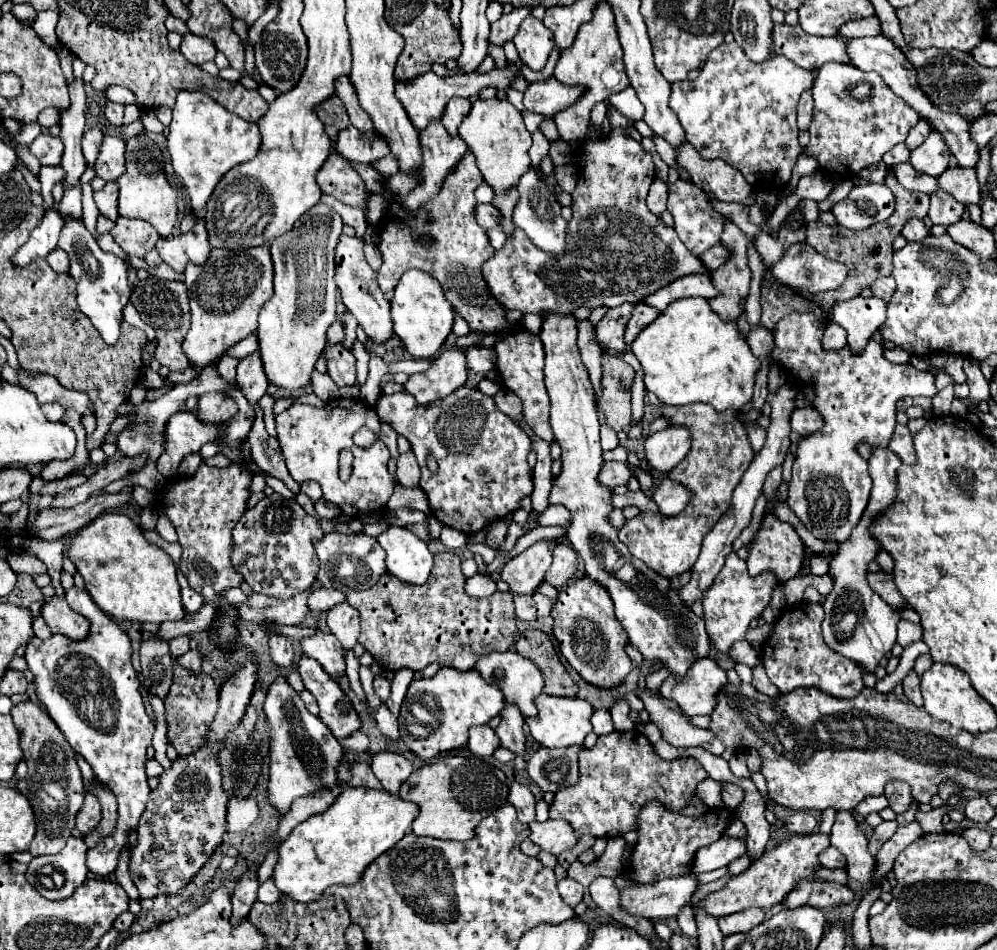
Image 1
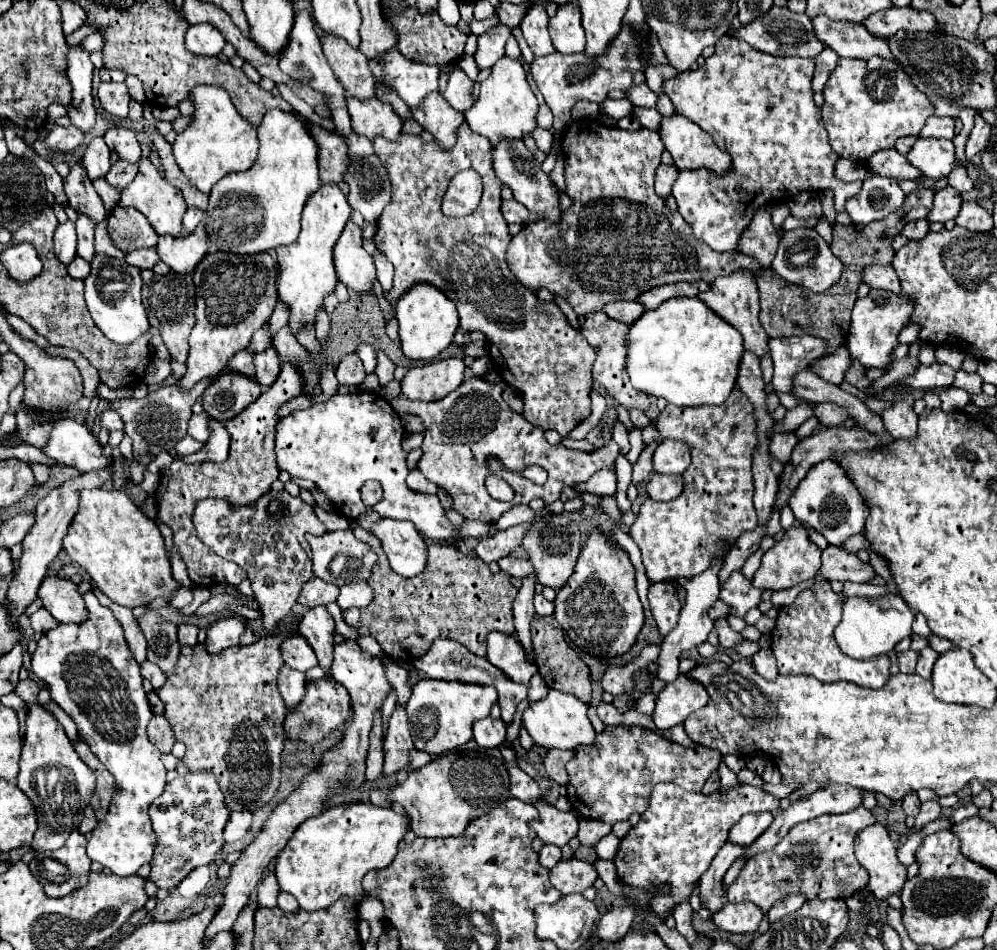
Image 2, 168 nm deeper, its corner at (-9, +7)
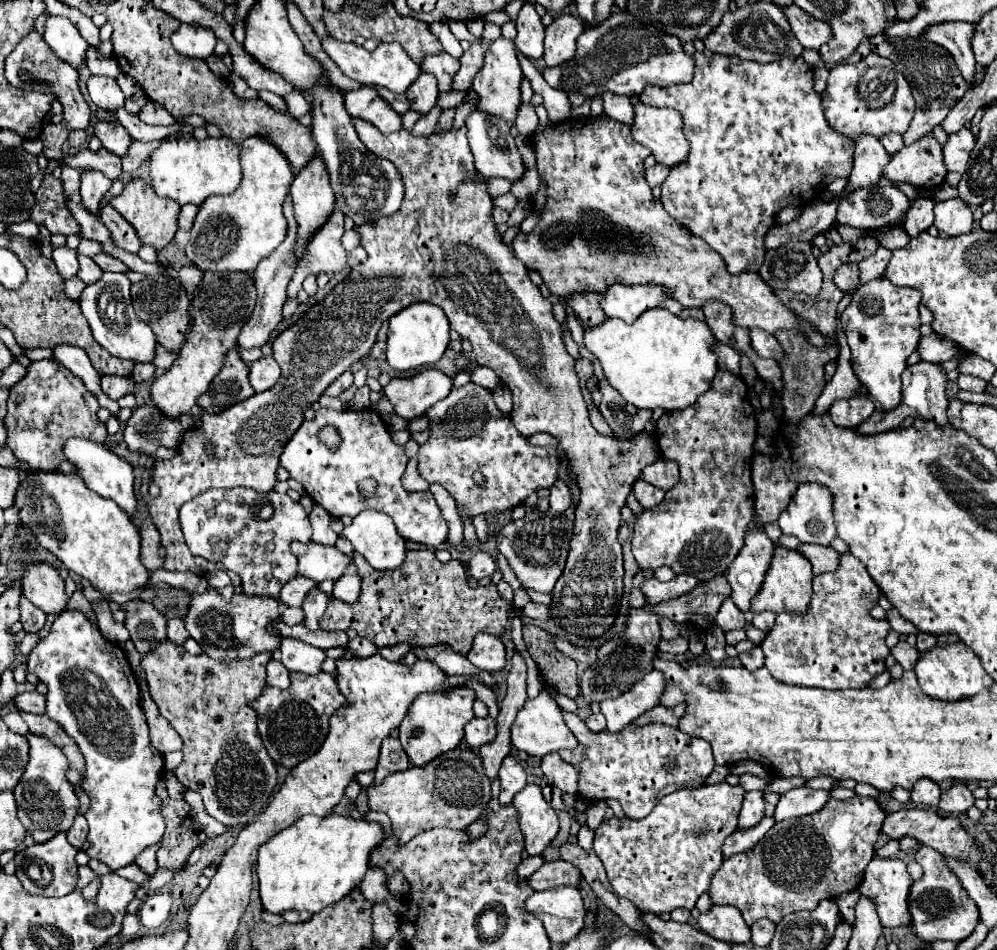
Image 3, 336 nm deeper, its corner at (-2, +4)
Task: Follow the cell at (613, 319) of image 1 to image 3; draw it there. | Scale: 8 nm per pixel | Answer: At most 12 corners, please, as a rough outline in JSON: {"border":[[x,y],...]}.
{"border":[[600,383],[598,409],[616,437],[644,431],[652,411],[636,409]]}

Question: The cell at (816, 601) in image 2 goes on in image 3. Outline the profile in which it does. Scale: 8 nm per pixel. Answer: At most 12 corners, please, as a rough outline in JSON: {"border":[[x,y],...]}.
{"border":[[850,553],[812,579],[806,615],[760,643],[772,677],[862,689],[884,673],[890,623]]}

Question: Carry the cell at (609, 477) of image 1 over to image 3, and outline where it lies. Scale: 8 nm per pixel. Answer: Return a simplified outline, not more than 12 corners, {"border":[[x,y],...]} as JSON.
{"border":[[556,481],[550,487],[550,509],[564,513],[572,505],[572,485]]}

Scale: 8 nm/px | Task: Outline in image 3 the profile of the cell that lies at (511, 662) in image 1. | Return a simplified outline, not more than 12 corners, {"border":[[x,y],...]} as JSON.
{"border":[[480,633],[466,655],[478,669],[500,671],[506,649],[496,635]]}

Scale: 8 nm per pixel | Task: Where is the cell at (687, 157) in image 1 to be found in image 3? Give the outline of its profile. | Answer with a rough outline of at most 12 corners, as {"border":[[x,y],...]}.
{"border":[[634,105],[632,137],[674,167],[690,151],[676,109]]}

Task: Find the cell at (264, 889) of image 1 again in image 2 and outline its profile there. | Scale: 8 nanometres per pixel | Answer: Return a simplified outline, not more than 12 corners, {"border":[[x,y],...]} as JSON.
{"border":[[279,892],[277,906],[293,912],[299,908],[289,892]]}

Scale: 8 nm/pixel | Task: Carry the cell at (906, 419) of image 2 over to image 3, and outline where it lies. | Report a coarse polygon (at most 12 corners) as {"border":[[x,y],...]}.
{"border":[[862,285],[842,329],[884,411],[920,341],[920,291]]}

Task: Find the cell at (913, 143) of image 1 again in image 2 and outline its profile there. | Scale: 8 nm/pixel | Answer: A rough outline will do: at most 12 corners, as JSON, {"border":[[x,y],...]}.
{"border":[[931,116],[921,138],[955,136],[955,120]]}

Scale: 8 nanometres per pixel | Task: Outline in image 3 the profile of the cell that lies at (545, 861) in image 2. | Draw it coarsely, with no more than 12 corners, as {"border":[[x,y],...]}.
{"border":[[526,857],[516,867],[522,879],[532,875],[542,863],[542,857]]}

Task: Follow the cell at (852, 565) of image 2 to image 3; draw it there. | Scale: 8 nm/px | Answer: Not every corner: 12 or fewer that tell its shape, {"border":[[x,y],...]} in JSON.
{"border":[[800,543],[796,551],[812,563],[814,575],[836,571],[832,547]]}

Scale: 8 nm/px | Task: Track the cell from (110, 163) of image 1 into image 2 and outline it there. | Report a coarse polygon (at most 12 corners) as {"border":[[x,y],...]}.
{"border":[[111,128],[105,142],[129,164],[139,164],[141,148],[129,128]]}

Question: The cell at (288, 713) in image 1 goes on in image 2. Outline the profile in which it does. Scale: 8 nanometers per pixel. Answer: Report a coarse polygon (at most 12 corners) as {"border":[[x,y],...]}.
{"border":[[283,666],[277,684],[287,708],[305,694],[305,674]]}

